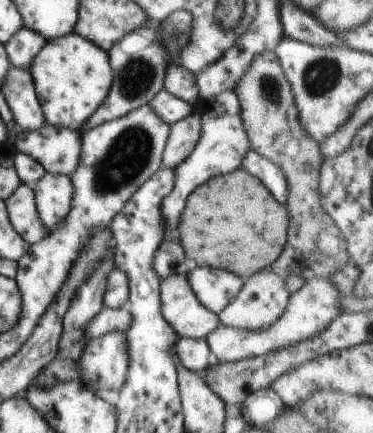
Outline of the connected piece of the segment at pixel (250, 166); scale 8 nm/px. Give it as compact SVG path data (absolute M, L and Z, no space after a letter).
M252 149L244 155L242 167L252 176L261 180L263 185L266 184L265 187L270 190L270 194L272 194L280 204L286 205L288 183L279 167L276 167L274 163Z

